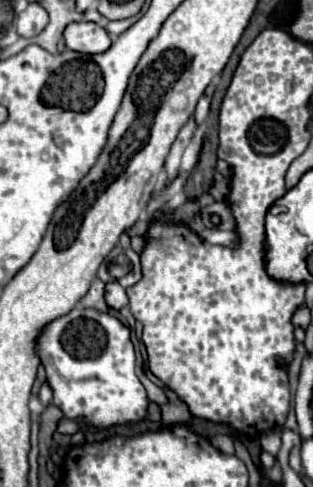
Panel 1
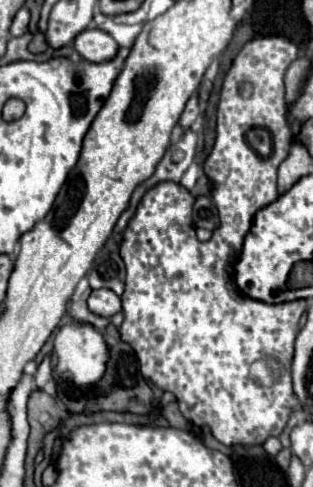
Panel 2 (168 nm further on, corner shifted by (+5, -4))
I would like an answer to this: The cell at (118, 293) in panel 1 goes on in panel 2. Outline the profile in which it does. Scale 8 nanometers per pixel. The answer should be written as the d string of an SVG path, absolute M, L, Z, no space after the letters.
M97 289L91 291L89 309L101 317L111 317L121 311L121 299L109 289Z

